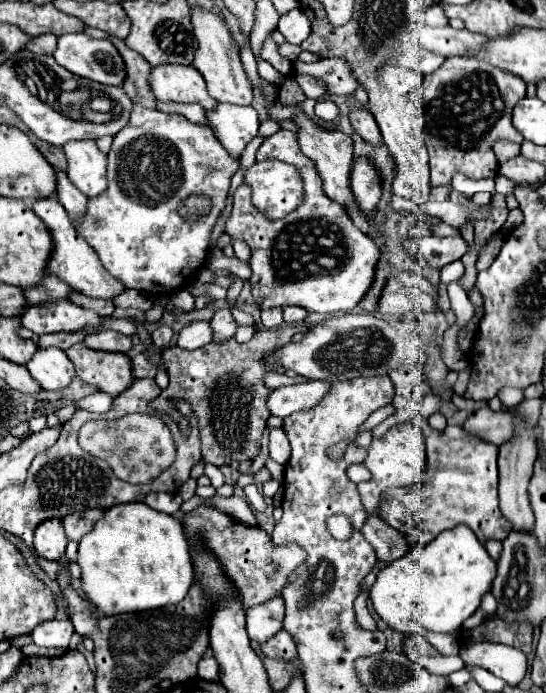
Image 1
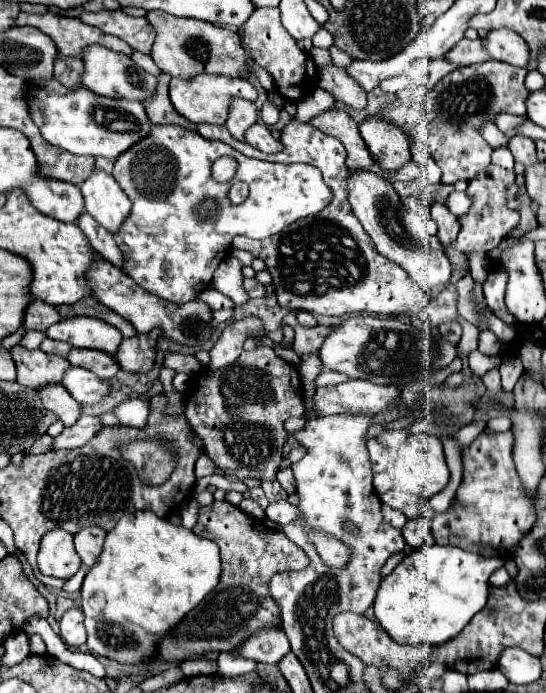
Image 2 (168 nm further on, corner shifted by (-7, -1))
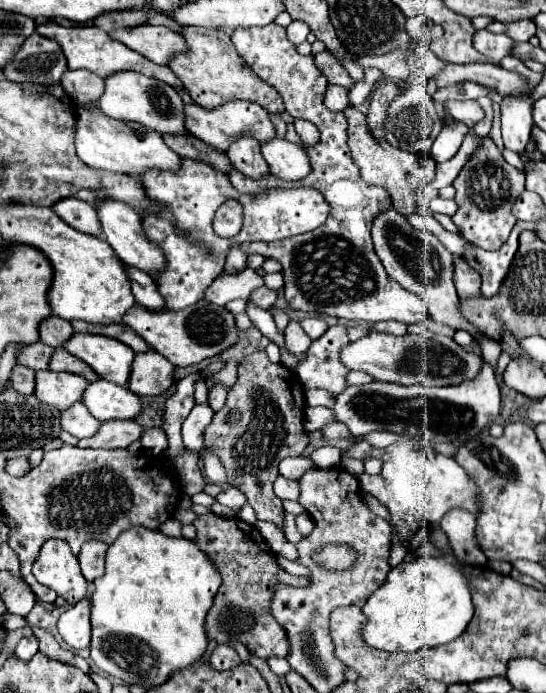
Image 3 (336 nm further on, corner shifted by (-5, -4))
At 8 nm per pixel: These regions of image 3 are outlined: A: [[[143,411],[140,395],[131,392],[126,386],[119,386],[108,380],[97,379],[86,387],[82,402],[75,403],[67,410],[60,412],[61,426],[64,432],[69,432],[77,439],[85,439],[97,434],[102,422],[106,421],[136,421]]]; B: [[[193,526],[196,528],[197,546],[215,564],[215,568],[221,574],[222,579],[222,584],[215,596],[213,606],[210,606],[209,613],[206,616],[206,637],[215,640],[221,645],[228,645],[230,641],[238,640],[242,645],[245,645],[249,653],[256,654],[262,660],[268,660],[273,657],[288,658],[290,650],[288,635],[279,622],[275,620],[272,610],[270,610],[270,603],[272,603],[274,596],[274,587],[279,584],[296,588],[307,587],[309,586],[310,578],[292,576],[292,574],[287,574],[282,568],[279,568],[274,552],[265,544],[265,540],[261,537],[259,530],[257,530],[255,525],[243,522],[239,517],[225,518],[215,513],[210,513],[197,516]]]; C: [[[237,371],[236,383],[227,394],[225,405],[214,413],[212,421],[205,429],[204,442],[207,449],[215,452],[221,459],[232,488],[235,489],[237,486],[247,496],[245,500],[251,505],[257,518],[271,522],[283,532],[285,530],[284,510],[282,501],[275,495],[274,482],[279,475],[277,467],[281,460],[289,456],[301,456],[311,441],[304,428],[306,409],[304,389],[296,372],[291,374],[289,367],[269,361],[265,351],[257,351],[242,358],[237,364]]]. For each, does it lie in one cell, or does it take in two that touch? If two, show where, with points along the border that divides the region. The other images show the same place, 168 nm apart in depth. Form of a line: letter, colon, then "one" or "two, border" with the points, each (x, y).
A: two, border (82, 402), (91, 413), (101, 422)
B: one
C: one

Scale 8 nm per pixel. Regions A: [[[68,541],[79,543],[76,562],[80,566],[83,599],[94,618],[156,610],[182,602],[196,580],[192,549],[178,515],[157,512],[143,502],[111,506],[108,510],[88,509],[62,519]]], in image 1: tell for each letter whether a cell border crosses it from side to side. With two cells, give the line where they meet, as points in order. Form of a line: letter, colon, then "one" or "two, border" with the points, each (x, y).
A: two, border (103, 511), (92, 528), (79, 540), (79, 543)

